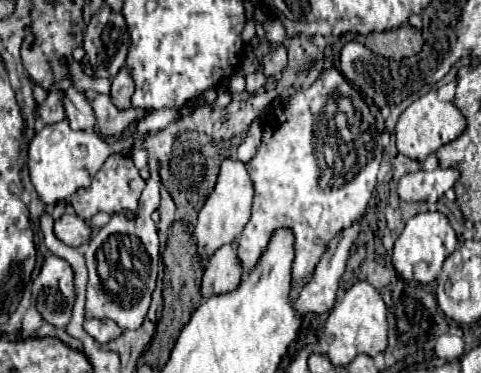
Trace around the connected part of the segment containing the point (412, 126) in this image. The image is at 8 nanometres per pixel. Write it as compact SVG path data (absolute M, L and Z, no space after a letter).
M431 89L429 93L415 99L399 117L395 133L397 133L397 149L399 153L411 159L425 159L429 153L437 151L441 145L457 139L465 131L465 117L457 109L453 101L439 101L437 91Z

